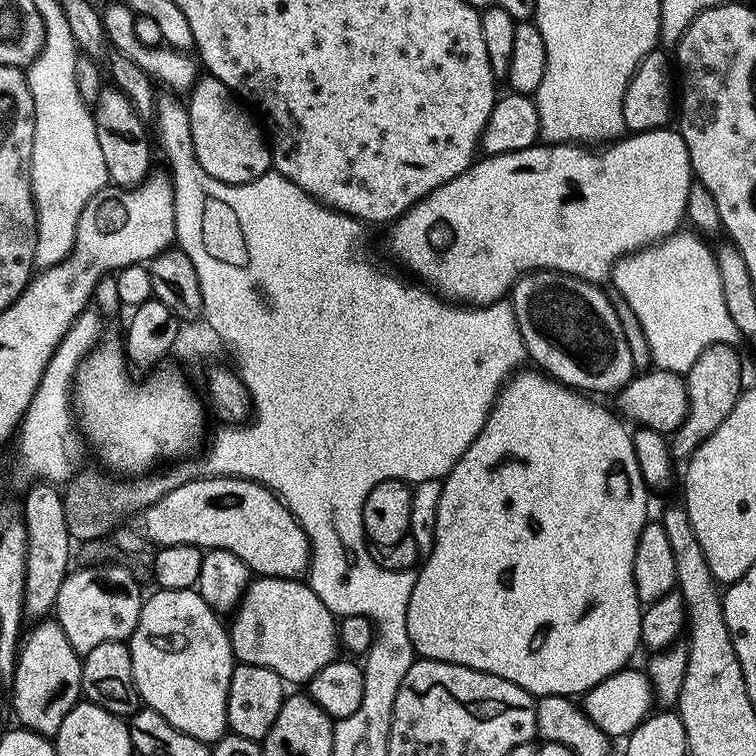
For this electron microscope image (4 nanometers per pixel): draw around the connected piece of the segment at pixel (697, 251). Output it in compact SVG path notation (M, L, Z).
M677 230L672 235L660 241L659 244L652 244L648 248L641 248L640 251L632 253L631 256L621 256L620 261L616 263L616 267L612 269L610 277L611 283L616 283L618 291L624 295L623 303L638 318L638 322L642 326L642 334L646 334L646 342L650 342L650 354L652 355L652 363L657 369L666 371L674 371L676 373L686 374L690 370L690 366L694 366L694 362L698 362L698 354L702 354L704 350L715 344L735 345L738 340L738 333L730 313L726 308L726 301L723 297L722 281L719 277L719 266L717 264L717 253L707 248L702 241L691 231Z

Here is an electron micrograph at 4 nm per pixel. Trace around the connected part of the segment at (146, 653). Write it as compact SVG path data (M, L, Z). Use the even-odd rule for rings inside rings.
M195 587L186 589L160 588L140 606L138 626L127 641L132 659L136 693L147 707L152 708L170 726L198 738L204 744L215 745L229 731L228 691L234 667L232 642L227 627L220 625L221 617L205 602Z

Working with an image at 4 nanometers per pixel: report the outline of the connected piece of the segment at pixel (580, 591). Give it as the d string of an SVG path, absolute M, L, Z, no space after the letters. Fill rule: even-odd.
M520 370L515 373L500 389L500 395L496 398L496 404L492 407L492 412L488 415L488 421L484 424L482 430L478 434L478 438L474 438L474 442L466 450L466 454L462 454L462 458L452 467L443 477L443 488L441 490L441 498L436 508L436 526L435 540L432 550L423 561L422 567L419 569L416 581L414 582L414 590L410 594L410 602L408 603L408 613L406 614L406 622L408 623L408 638L412 641L412 647L417 657L426 660L441 660L442 662L450 662L451 664L461 664L467 668L473 668L479 672L489 672L495 676L502 677L503 680L514 682L518 686L522 686L531 692L533 697L556 695L565 697L575 697L577 694L588 692L596 684L602 682L604 677L611 675L613 672L619 672L623 669L628 659L632 656L636 644L641 643L640 639L640 618L642 615L642 601L640 595L636 592L636 583L634 582L634 574L632 573L632 563L634 562L634 550L638 546L638 538L640 532L644 528L648 516L648 496L649 489L644 487L644 479L638 470L638 458L634 456L634 442L632 441L632 432L624 429L625 421L621 419L615 411L607 412L600 404L595 404L595 399L589 398L585 393L575 389L567 388L566 385L560 383L559 380L552 379L551 376L539 371L524 372Z

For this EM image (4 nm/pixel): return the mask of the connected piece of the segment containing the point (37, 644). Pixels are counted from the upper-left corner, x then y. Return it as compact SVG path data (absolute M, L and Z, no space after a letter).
M44 618L32 633L23 637L15 659L12 681L12 708L21 725L29 732L55 737L69 710L81 699L82 656L75 652L54 618Z

